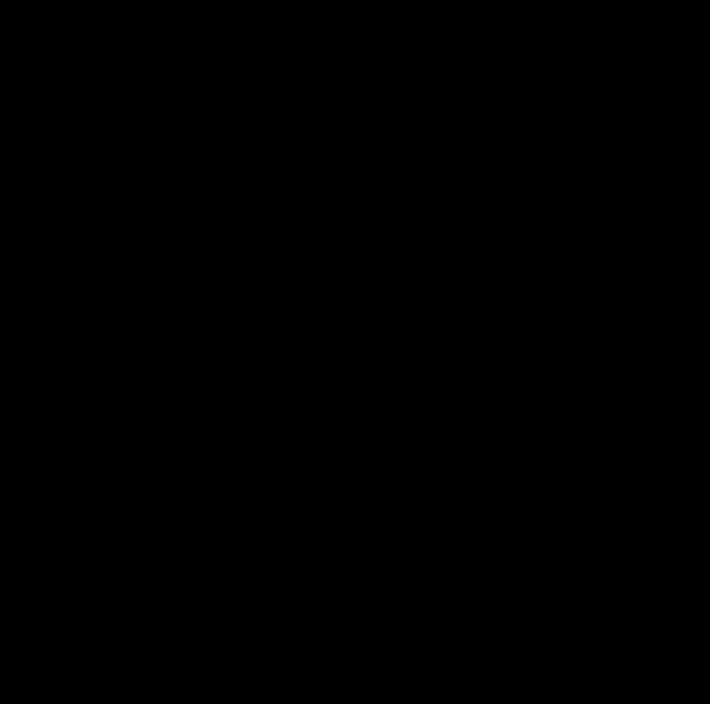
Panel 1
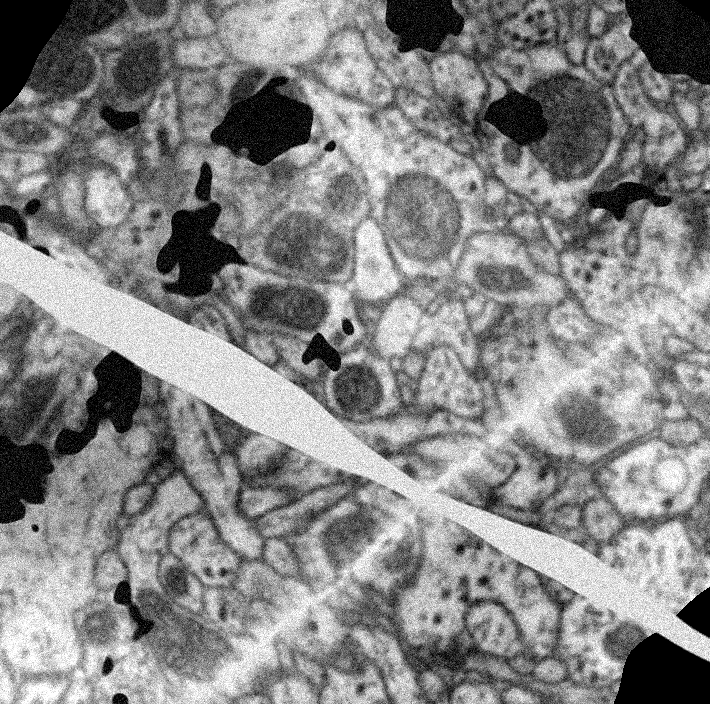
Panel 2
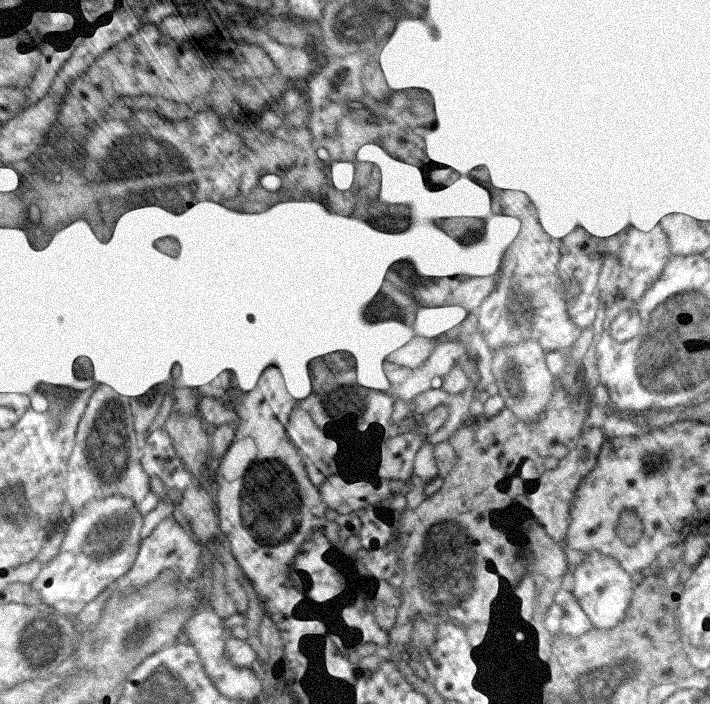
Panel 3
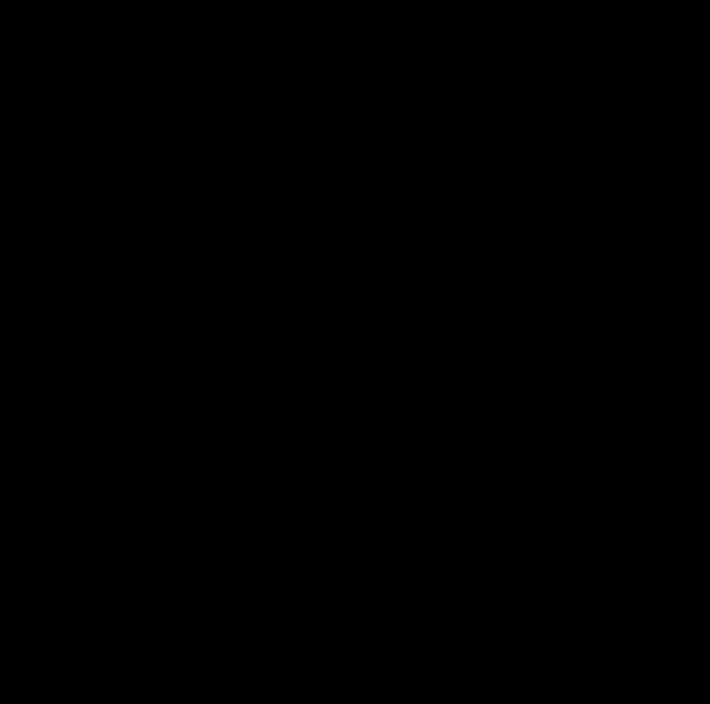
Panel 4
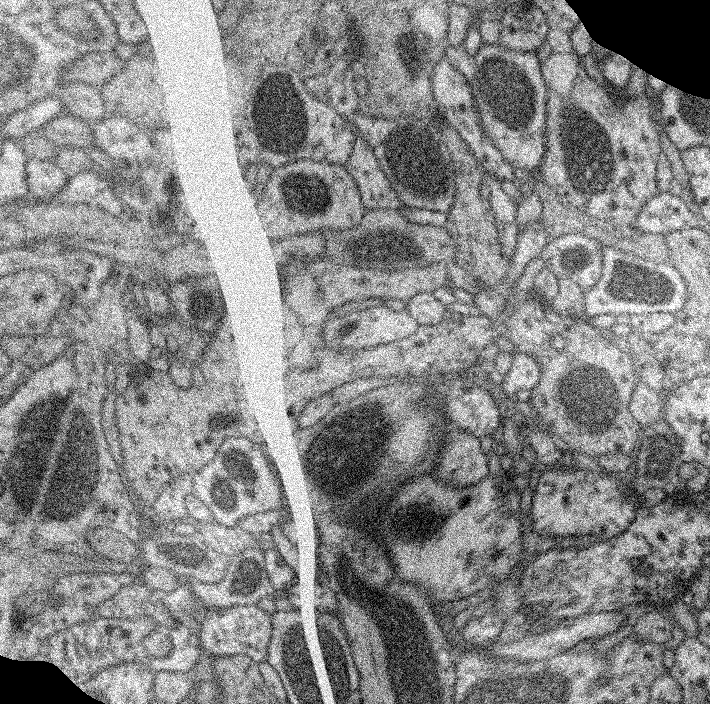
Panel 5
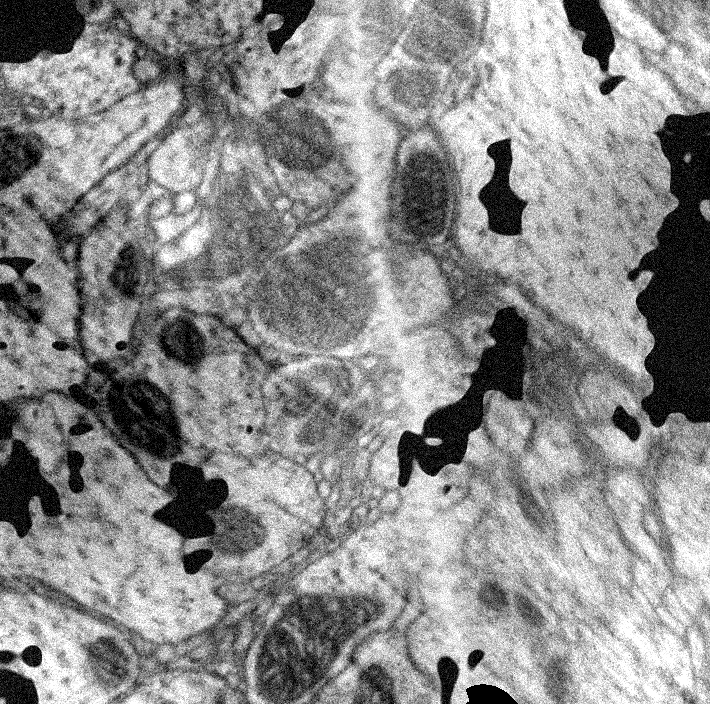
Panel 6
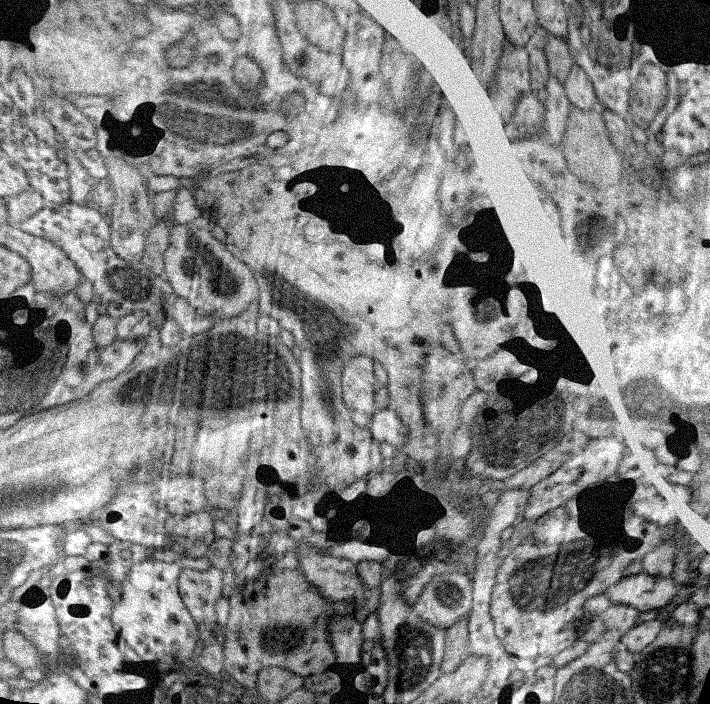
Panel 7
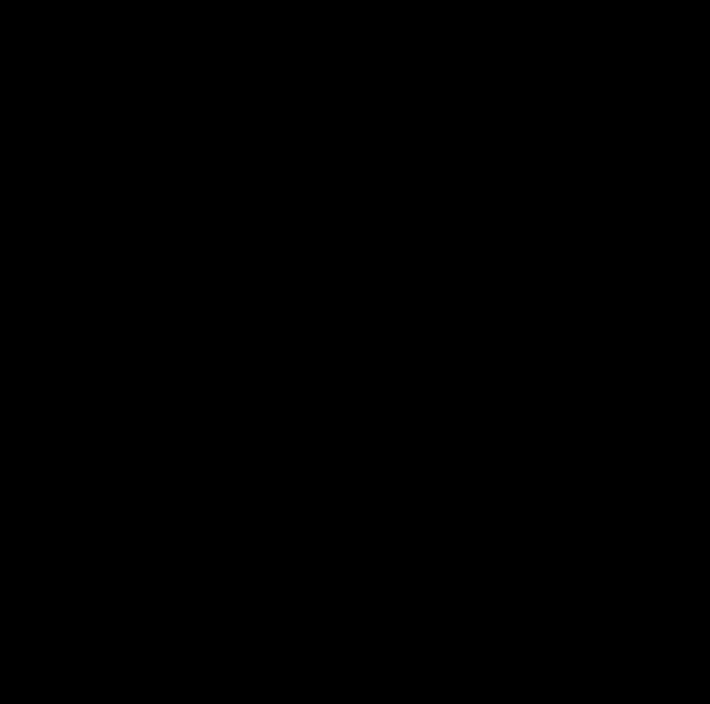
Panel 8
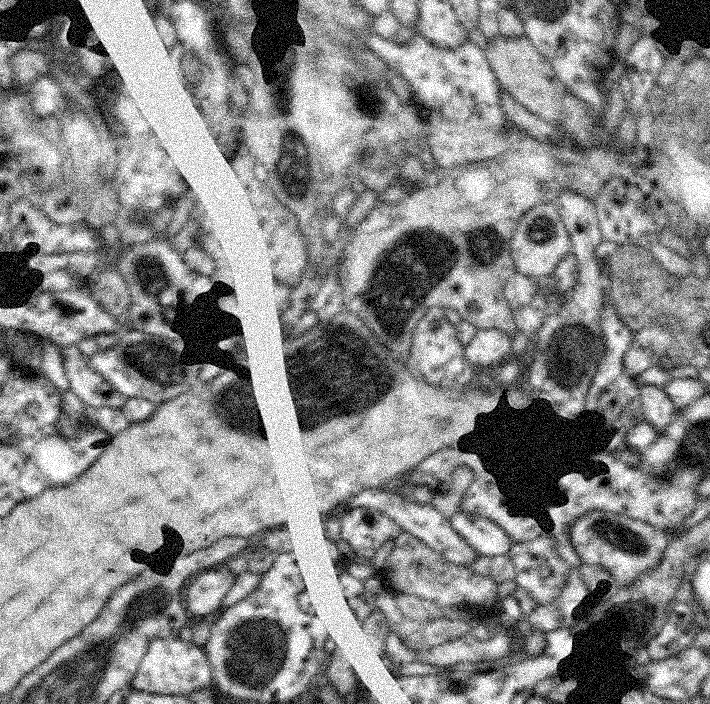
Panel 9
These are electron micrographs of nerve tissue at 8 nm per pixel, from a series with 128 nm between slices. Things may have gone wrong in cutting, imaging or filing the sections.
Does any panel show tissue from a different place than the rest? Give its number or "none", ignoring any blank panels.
6

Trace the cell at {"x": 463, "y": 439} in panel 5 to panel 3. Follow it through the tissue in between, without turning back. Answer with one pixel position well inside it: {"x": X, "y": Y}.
{"x": 326, "y": 456}

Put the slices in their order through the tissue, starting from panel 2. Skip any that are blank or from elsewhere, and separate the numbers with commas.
2, 3, 5, 7, 9

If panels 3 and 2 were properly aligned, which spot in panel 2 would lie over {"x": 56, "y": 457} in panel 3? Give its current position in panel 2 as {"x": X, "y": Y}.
{"x": 150, "y": 677}

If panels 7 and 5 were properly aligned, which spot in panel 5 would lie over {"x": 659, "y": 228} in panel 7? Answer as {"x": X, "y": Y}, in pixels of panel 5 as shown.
{"x": 275, "y": 40}

